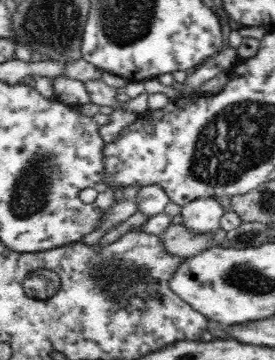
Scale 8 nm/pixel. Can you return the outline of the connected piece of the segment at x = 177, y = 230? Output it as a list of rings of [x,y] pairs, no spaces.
[[[182,224],[169,225],[159,237],[164,251],[181,259],[199,254],[216,243],[213,232],[191,234]]]

